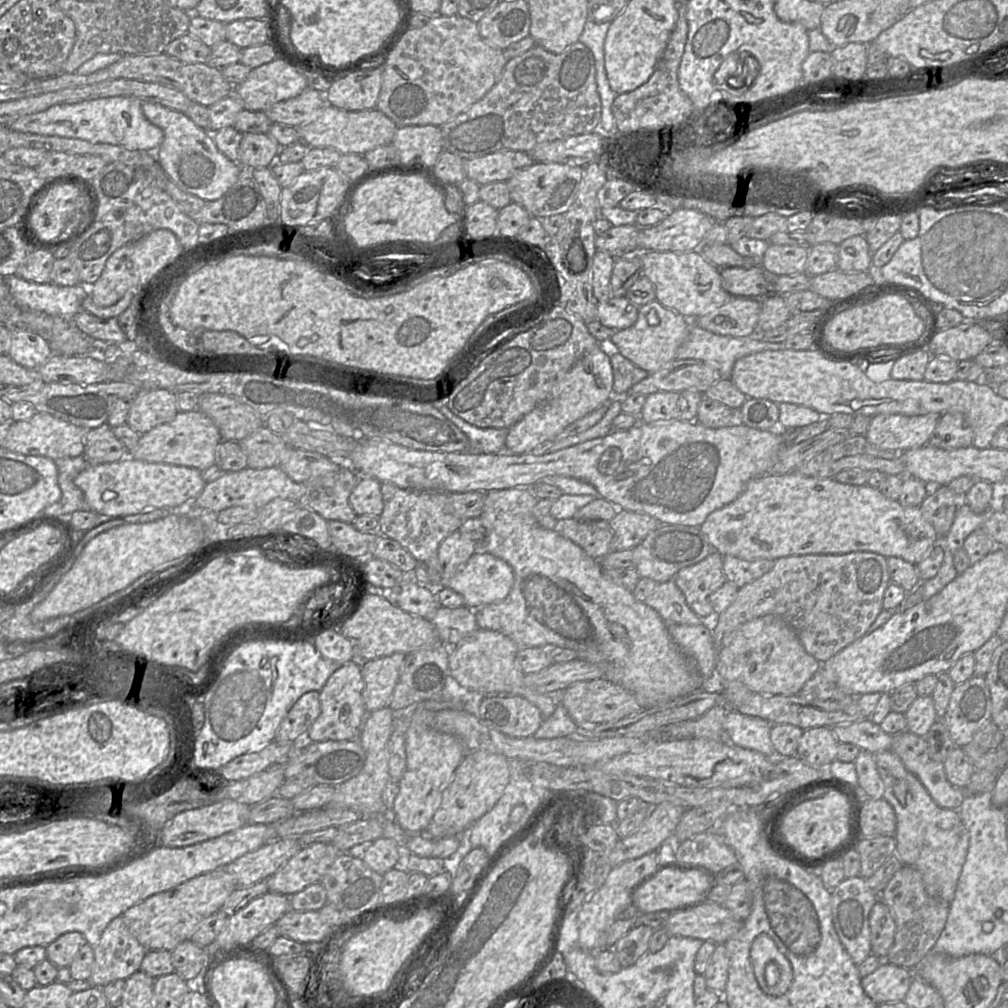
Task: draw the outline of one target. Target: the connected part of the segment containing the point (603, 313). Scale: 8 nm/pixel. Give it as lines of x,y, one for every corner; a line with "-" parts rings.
612,297
608,301
598,301
597,320
614,330
631,327
638,318
639,307
624,297

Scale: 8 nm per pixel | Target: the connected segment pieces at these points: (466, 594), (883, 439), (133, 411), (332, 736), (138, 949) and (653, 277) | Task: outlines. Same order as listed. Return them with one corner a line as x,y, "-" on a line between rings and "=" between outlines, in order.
482,548
474,553
464,566
448,580
443,580
439,587
450,588
459,593
464,606
477,610
483,606
500,602
509,595
514,584
514,571
503,559
486,552
=
877,414
866,432
866,438
883,450
906,451
928,444
941,414
=
168,389
144,390
133,399
126,424
142,435
172,421
178,412
176,392
=
350,660
337,669
319,691
320,714
307,730
306,742
343,741
358,738
367,710
362,697
361,662
=
123,917
114,918
94,947
90,985
102,988
112,981
127,979
140,970
147,952
131,934
=
700,250
640,252
640,261
642,274
654,285
656,301
687,319
696,319
730,300
722,287
717,266
710,263

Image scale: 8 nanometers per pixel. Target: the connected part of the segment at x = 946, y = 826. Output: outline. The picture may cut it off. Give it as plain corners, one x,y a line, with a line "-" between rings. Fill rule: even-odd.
891,749
876,752
875,761
884,784
882,798
892,806
896,816
895,854
904,865
912,866
921,872
925,889
930,896
942,898
950,904
955,896
969,844
969,835
959,814
956,810
937,805
920,780
906,769

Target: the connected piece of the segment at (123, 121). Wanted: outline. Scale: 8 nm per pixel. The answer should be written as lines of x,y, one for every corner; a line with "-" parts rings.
112,96
77,103
55,104
46,110
26,115
10,124
10,129
43,136
77,138
90,143
108,143
129,150
155,152
164,137
162,129
144,115
142,101
132,96

